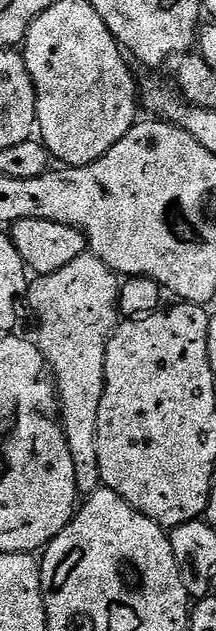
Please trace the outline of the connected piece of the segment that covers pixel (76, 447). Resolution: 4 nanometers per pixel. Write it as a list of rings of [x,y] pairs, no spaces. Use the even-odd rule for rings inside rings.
[[[85,252],[80,255],[74,261],[70,262],[69,265],[62,267],[60,271],[54,271],[49,277],[43,277],[41,280],[31,281],[28,285],[28,289],[25,292],[24,300],[25,303],[29,304],[30,308],[34,312],[40,312],[42,310],[50,310],[48,317],[44,318],[40,322],[40,330],[38,332],[38,338],[36,337],[36,345],[39,351],[43,354],[45,363],[52,368],[56,374],[54,375],[56,381],[57,397],[58,397],[58,408],[60,411],[60,421],[64,427],[64,436],[67,439],[67,445],[70,447],[70,456],[74,461],[74,474],[75,474],[75,484],[76,490],[79,495],[89,496],[97,491],[101,487],[101,471],[98,467],[98,444],[97,444],[97,426],[98,426],[98,409],[101,406],[102,394],[105,390],[105,354],[106,346],[108,345],[108,339],[116,331],[119,322],[119,308],[118,308],[118,298],[119,292],[121,290],[120,280],[117,273],[112,272],[108,266],[97,256],[93,255],[91,252]]]

